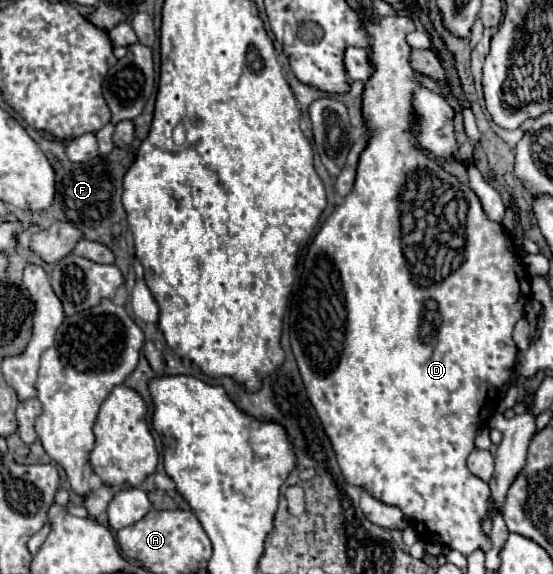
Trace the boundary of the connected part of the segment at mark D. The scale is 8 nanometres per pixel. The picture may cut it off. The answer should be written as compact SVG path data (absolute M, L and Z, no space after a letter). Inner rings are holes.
M384 16L384 18L372 18L372 22L366 22L366 32L372 38L372 50L370 60L376 68L374 76L366 82L364 88L364 116L368 120L368 128L372 132L366 150L360 156L358 162L358 174L354 190L344 198L344 202L326 218L320 232L316 234L314 242L308 248L306 260L304 260L304 274L300 278L300 284L294 292L292 306L290 306L290 344L292 352L296 356L300 376L304 380L306 394L322 422L322 428L326 436L332 442L338 466L342 470L342 476L346 484L364 488L368 494L372 494L376 500L388 506L396 506L404 512L408 522L414 526L416 534L424 542L436 542L442 546L448 546L452 550L458 550L460 554L468 556L478 546L490 548L490 538L484 536L480 528L480 520L486 516L488 496L490 488L484 480L476 478L466 468L466 458L474 450L474 436L476 430L482 428L494 408L496 408L496 390L504 382L508 382L514 364L518 348L512 340L514 324L524 316L524 306L532 298L530 292L530 276L520 264L518 256L514 254L514 246L510 236L500 228L500 224L490 222L480 206L480 200L470 190L468 184L458 182L454 176L450 176L444 168L440 168L436 162L428 160L422 150L418 148L410 124L414 120L410 96L414 88L418 86L420 74L416 74L410 68L410 46L406 44L406 34L414 32L414 20L408 16ZM416 228L422 228L424 232L416 232Z

